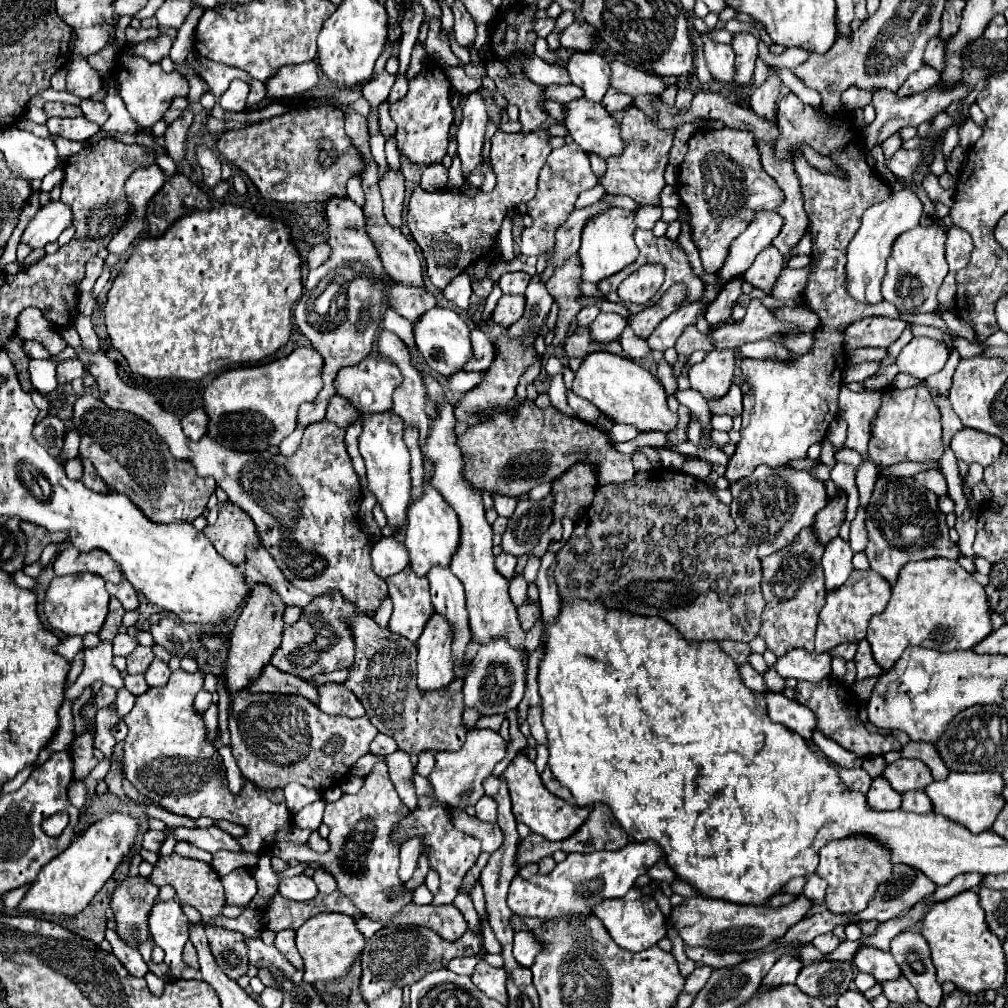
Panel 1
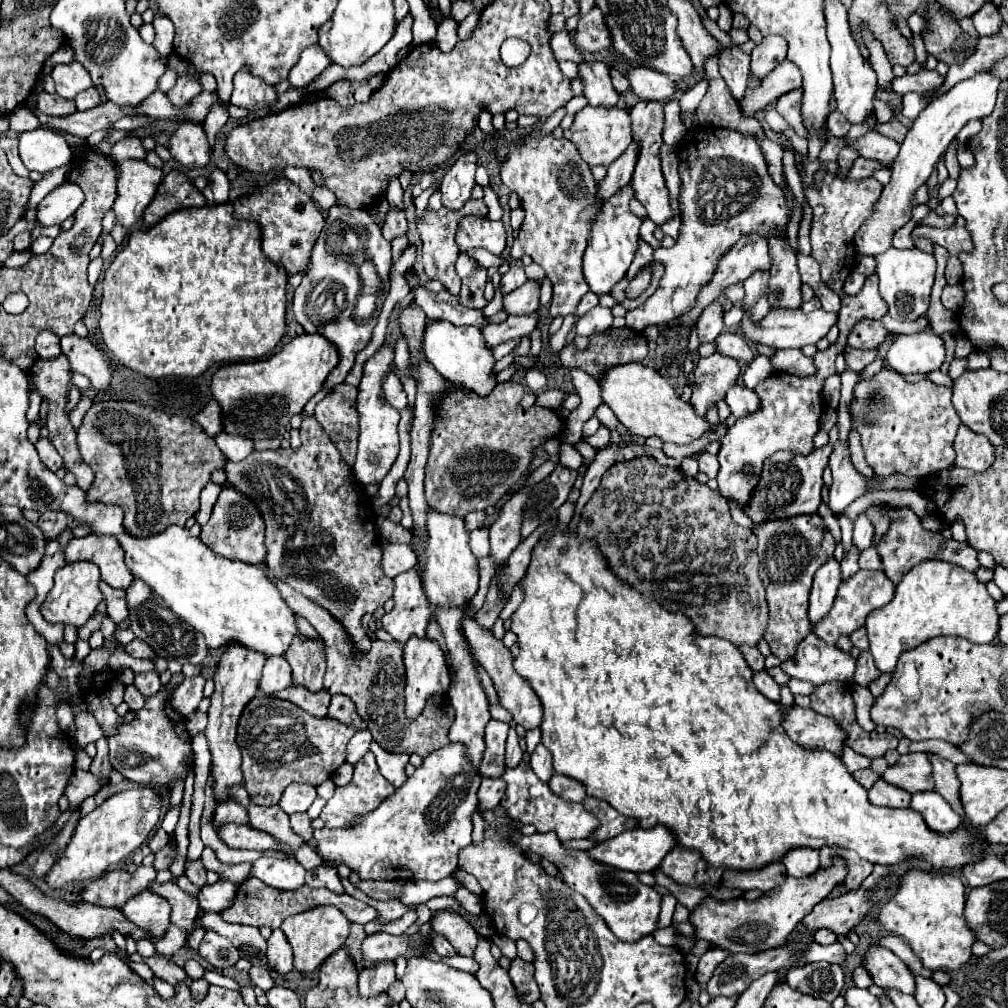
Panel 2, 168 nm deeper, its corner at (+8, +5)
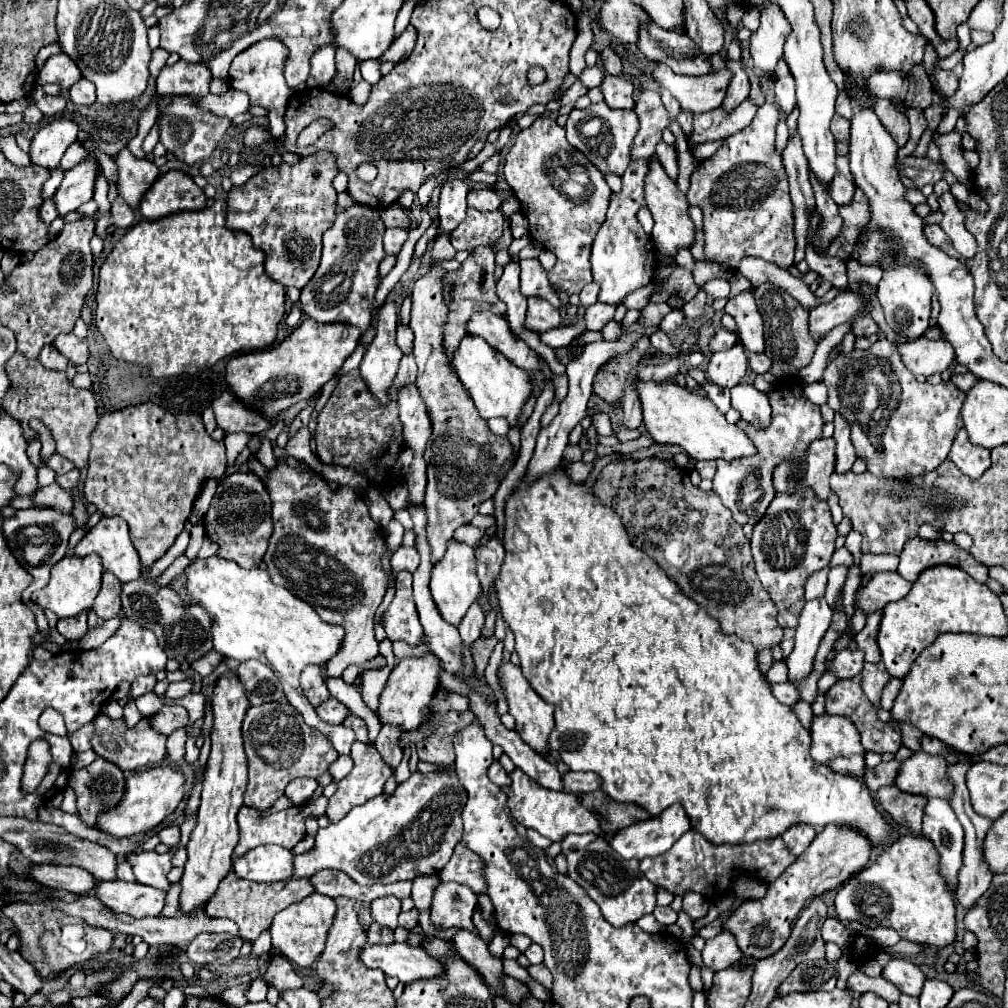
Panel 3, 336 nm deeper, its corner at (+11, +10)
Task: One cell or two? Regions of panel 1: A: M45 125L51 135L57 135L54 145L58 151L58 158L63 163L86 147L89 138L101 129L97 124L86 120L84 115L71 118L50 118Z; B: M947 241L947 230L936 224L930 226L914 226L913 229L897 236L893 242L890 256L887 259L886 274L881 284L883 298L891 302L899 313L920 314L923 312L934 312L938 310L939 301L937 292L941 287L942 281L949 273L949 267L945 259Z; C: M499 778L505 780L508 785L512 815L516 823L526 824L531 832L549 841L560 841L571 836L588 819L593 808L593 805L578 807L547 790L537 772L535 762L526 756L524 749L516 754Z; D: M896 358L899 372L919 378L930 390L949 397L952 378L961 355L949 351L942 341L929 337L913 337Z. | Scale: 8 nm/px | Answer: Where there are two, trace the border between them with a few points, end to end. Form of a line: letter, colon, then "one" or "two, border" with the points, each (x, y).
A: two, border (57, 137), (72, 139), (86, 142)
B: one
C: one
D: two, border (950, 351), (941, 369), (932, 373), (923, 381)

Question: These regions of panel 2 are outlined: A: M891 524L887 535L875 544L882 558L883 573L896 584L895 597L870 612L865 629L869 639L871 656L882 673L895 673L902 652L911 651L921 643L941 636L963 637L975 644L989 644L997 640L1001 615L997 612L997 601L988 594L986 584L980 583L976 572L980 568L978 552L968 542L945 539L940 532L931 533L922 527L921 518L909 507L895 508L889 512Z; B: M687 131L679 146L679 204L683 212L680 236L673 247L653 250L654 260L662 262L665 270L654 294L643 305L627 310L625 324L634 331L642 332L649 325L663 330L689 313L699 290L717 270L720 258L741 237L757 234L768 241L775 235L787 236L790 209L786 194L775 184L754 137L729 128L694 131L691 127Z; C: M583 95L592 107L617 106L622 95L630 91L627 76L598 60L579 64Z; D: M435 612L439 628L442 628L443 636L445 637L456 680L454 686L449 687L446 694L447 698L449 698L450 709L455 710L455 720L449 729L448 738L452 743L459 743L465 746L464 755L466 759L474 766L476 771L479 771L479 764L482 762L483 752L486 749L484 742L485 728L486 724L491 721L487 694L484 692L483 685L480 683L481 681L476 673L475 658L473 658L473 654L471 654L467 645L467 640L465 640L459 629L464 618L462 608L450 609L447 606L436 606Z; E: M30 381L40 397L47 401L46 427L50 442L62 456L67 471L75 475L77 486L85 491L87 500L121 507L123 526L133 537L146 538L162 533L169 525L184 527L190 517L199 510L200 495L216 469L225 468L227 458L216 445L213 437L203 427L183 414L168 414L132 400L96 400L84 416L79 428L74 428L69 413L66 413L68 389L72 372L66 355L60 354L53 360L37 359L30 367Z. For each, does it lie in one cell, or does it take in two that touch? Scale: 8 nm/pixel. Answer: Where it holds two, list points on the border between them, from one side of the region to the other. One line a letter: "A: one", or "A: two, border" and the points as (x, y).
A: two, border (975, 574), (946, 560), (927, 559), (916, 564), (897, 584)
B: one
C: two, border (610, 66), (608, 74), (611, 83), (621, 95)
D: one
E: two, border (77, 428), (76, 444), (79, 455), (93, 474), (93, 478), (86, 491)

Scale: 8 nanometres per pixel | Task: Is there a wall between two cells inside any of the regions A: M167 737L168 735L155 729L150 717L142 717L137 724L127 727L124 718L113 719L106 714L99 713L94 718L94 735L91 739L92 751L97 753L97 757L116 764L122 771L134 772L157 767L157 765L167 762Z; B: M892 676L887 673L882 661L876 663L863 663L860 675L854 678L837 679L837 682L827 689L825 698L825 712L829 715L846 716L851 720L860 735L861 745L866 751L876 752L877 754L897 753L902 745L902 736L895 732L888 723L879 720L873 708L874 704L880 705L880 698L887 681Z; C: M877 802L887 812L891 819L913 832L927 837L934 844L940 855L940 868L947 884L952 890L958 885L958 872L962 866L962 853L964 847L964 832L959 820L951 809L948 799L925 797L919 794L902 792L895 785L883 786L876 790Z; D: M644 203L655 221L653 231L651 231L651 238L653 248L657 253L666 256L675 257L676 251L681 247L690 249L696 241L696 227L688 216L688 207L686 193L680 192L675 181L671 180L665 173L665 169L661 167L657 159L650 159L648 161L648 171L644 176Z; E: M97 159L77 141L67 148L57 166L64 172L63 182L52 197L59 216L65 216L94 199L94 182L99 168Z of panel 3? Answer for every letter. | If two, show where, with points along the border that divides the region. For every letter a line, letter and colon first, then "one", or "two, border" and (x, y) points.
A: one
B: two, border (860, 675), (860, 686), (863, 694), (873, 704)
C: two, border (926, 797), (922, 807), (919, 833)
D: one
E: two, border (90, 154), (86, 159), (64, 172)

